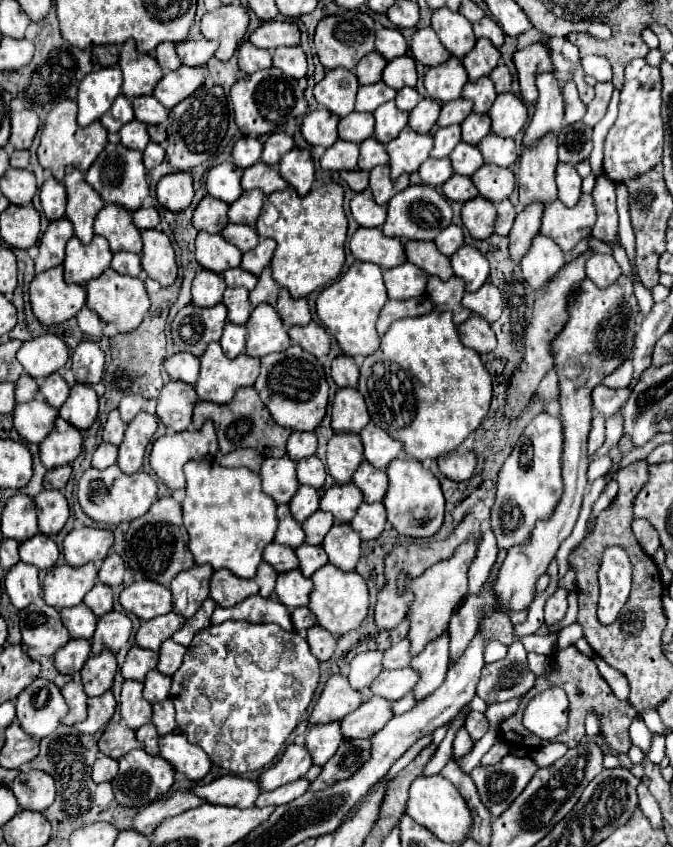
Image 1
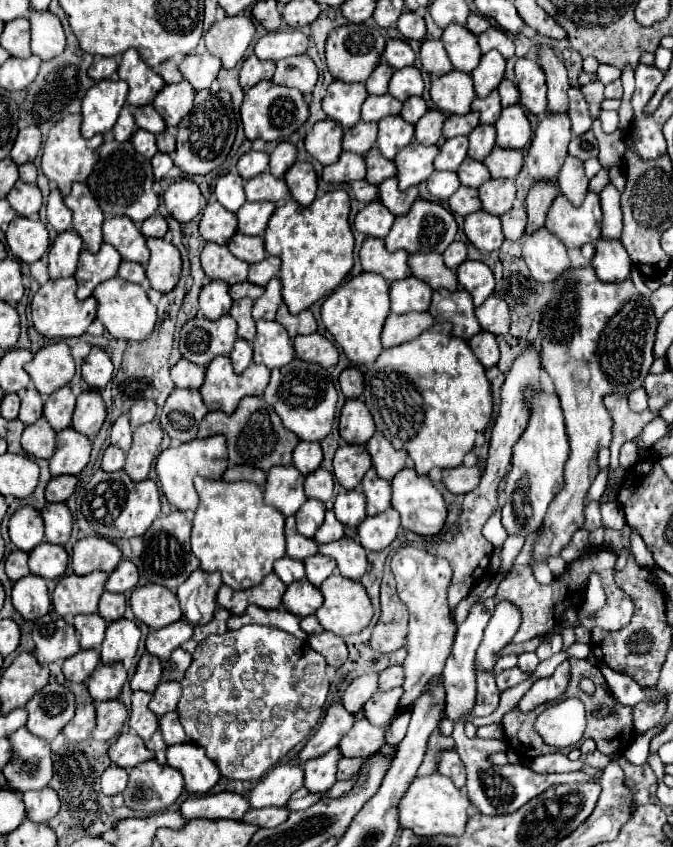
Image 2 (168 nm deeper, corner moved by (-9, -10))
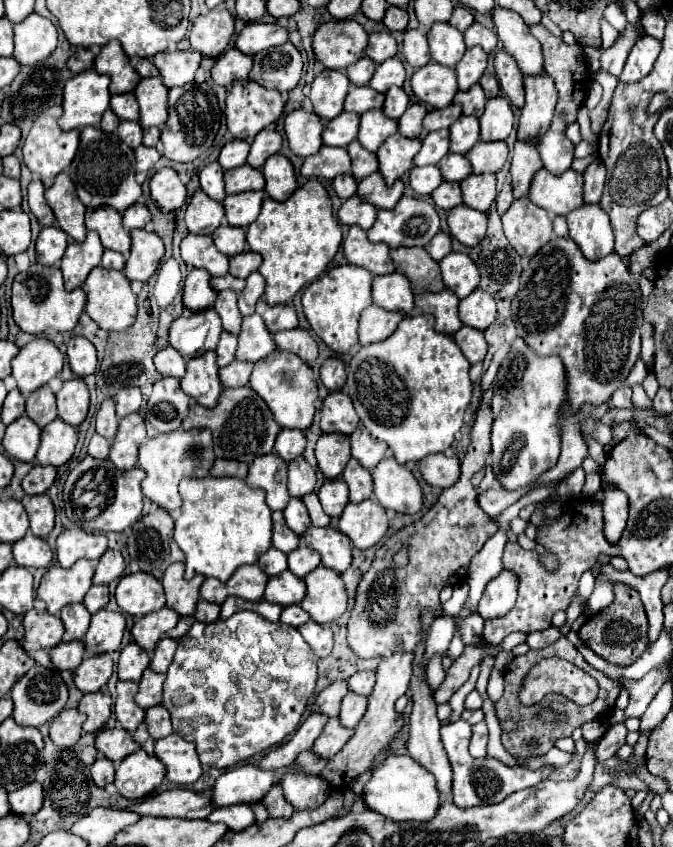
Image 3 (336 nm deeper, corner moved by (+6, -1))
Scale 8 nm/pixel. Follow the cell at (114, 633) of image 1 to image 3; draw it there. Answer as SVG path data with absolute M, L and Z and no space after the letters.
M110 610L96 612L86 632L86 652L104 654L118 650L124 628L126 628L126 620L120 612L110 612Z

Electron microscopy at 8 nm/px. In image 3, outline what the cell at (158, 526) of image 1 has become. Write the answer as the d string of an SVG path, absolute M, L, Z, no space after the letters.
M156 508L132 526L128 552L142 572L158 580L172 562L184 562L184 552L174 542L174 520L164 508Z

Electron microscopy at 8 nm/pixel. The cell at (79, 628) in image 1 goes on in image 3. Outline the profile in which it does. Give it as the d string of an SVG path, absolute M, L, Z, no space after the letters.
M68 604L62 610L62 622L64 622L64 640L82 640L88 624L90 624L90 612L84 604Z

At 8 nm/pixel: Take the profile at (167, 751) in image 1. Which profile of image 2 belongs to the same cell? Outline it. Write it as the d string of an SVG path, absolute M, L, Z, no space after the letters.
M171 745L167 749L167 763L183 773L185 789L189 793L203 795L219 781L219 769L199 745Z

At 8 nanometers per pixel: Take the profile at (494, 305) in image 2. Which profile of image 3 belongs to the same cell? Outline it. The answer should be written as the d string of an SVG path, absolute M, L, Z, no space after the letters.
M476 290L468 298L460 300L460 320L476 330L486 330L496 318L496 302L494 298L484 292Z

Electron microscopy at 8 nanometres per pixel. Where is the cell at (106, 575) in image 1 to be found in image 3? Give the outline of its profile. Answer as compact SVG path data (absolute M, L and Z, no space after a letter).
M106 550L96 564L94 584L110 584L112 580L118 580L124 574L124 568L126 568L126 562L122 554L116 550Z

